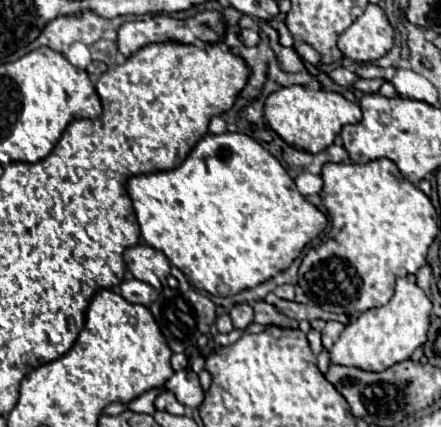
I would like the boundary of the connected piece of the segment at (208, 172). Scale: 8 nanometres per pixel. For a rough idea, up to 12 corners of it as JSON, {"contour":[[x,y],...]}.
{"contour":[[244,133],[126,187],[142,239],[236,295],[328,225]]}

